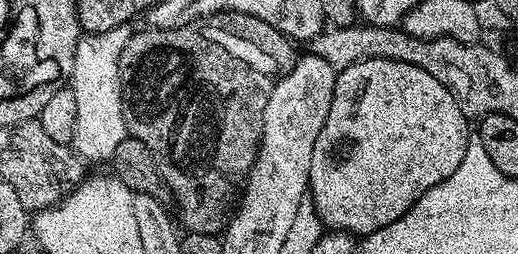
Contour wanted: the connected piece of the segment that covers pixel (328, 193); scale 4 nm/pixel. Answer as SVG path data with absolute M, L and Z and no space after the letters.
M366 59L338 72L331 94L329 113L325 117L325 125L321 129L321 133L317 133L309 169L309 197L321 217L324 228L341 231L352 237L366 237L372 235L377 229L385 229L385 225L393 225L393 221L397 221L397 217L404 215L425 192L433 189L433 185L445 181L445 177L449 177L449 173L454 173L457 165L461 165L461 161L465 161L465 149L469 142L467 126L469 126L469 120L461 113L457 101L453 101L449 89L445 85L441 85L441 81L437 81L437 77L433 77L433 73L429 73L417 65L393 59Z

